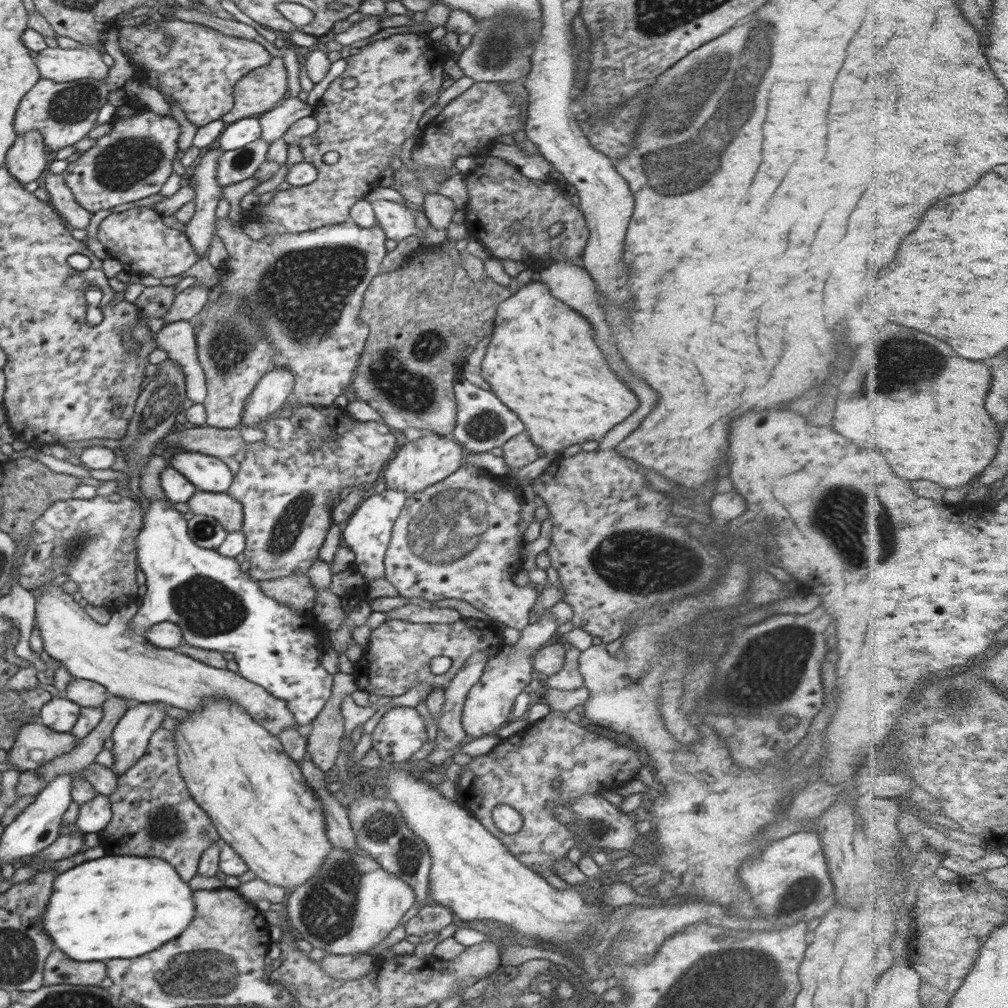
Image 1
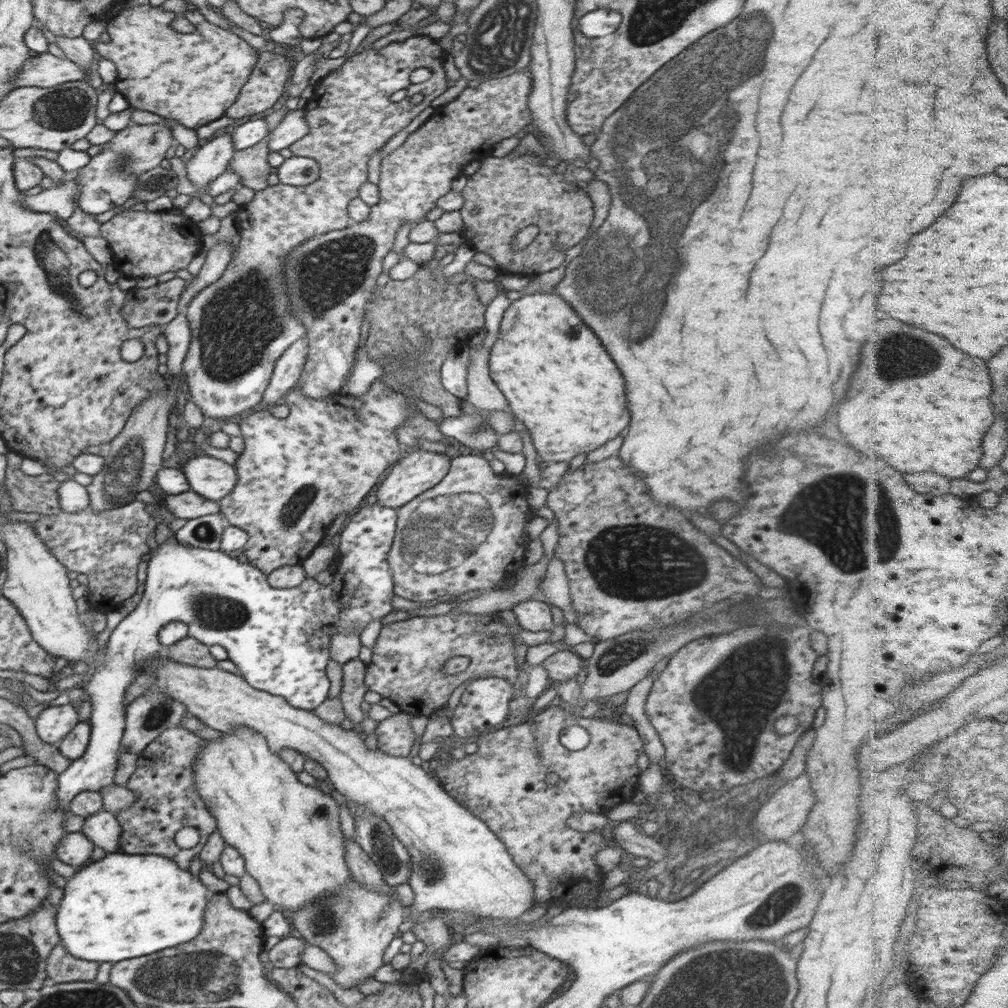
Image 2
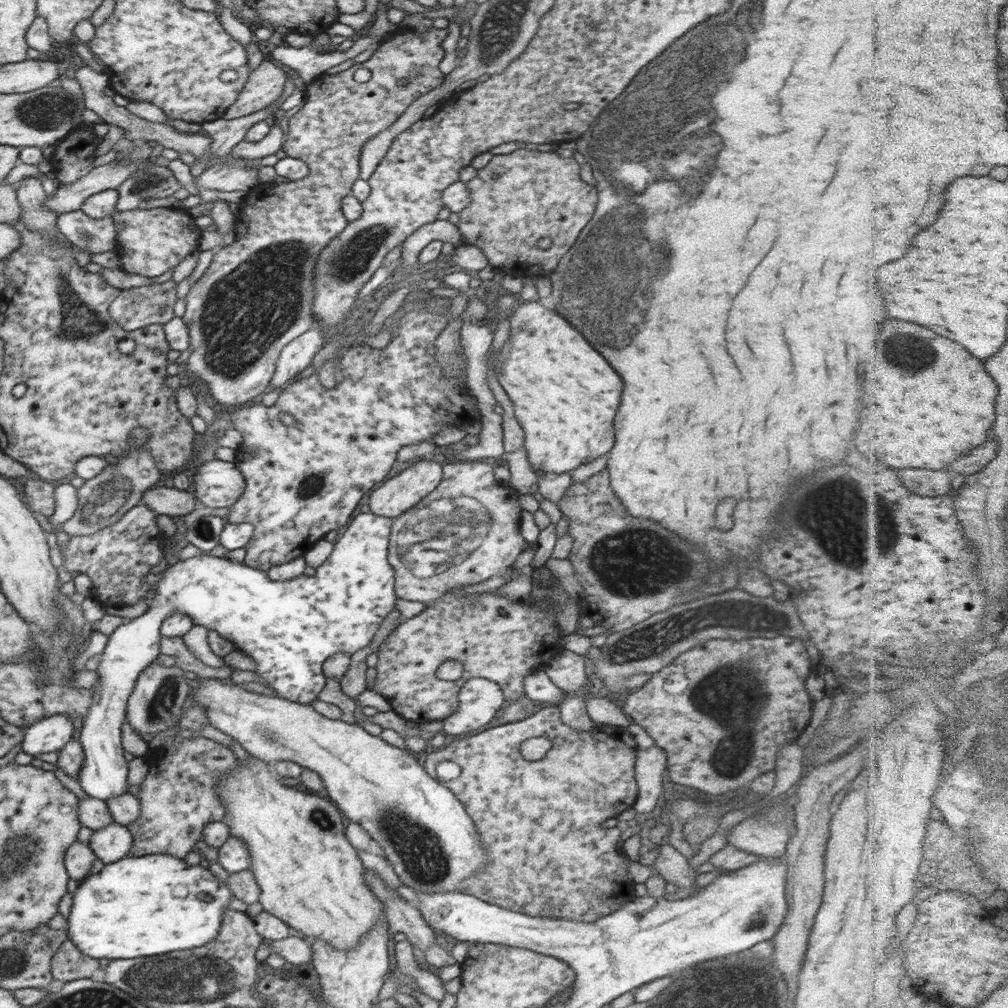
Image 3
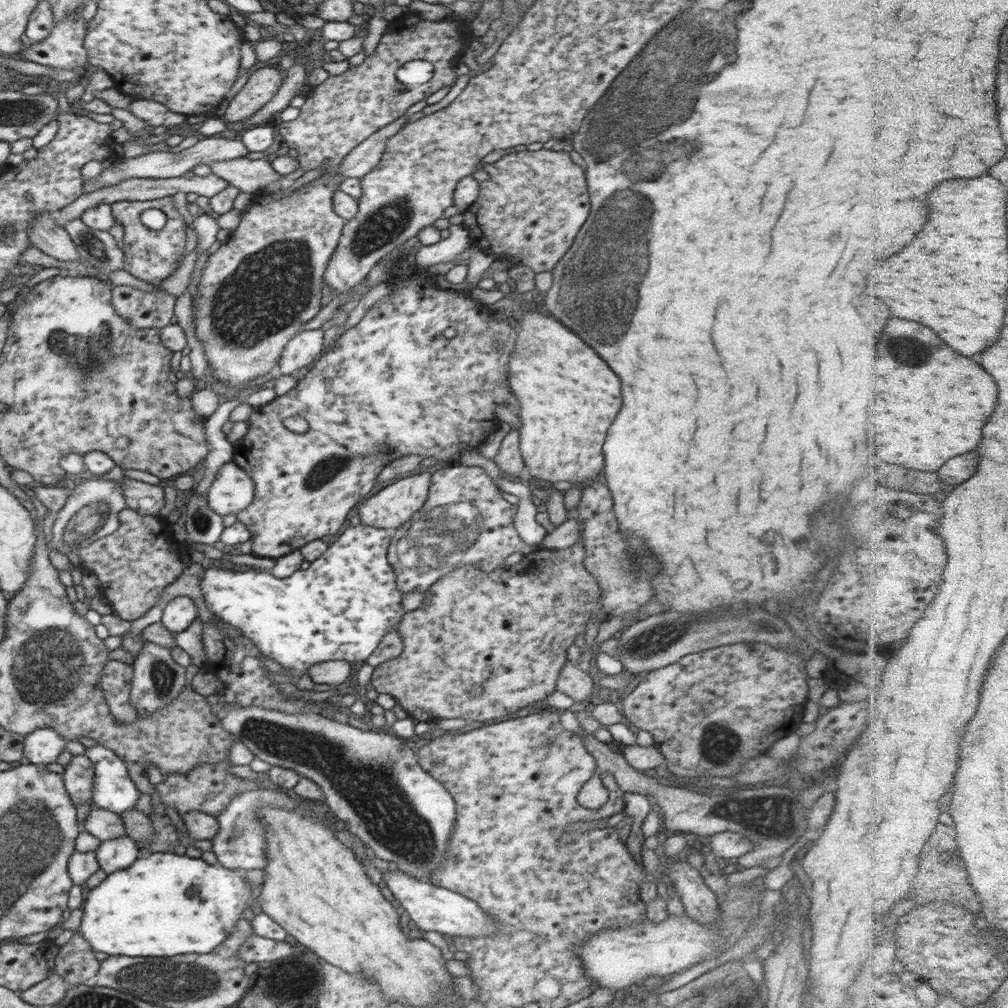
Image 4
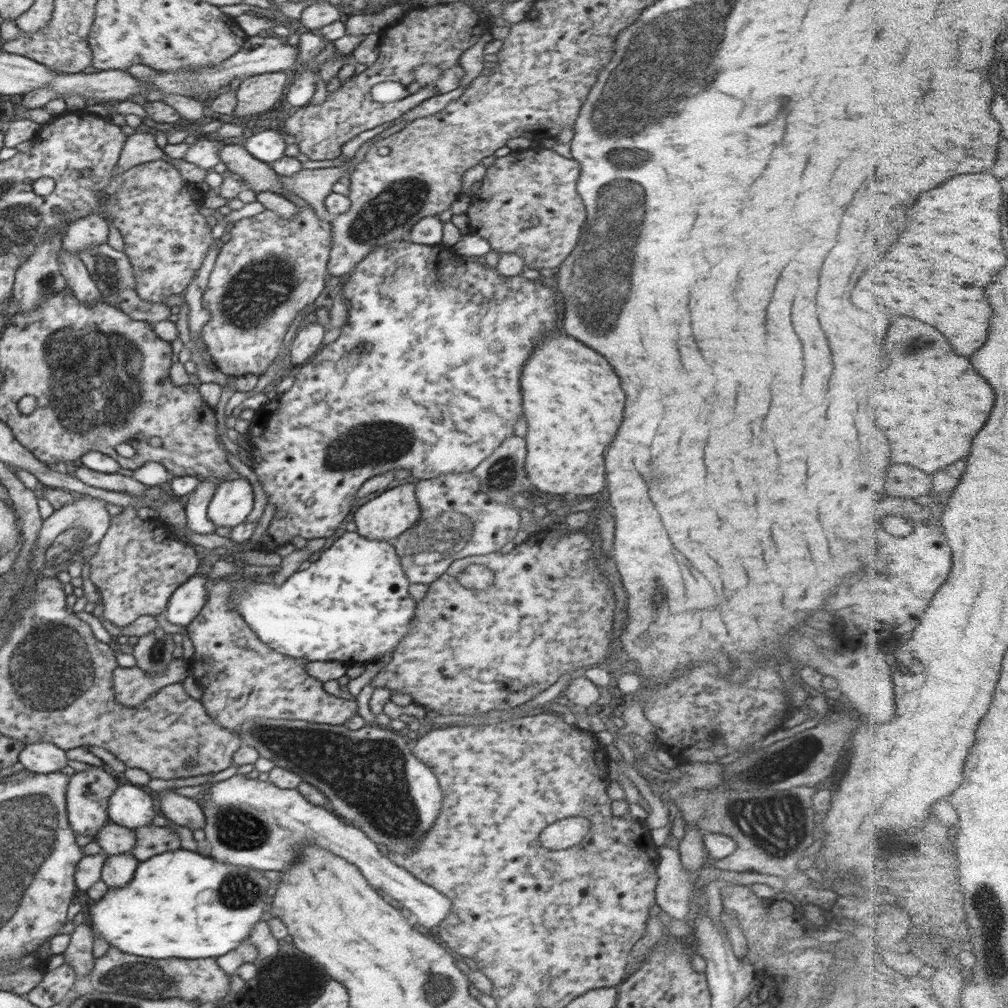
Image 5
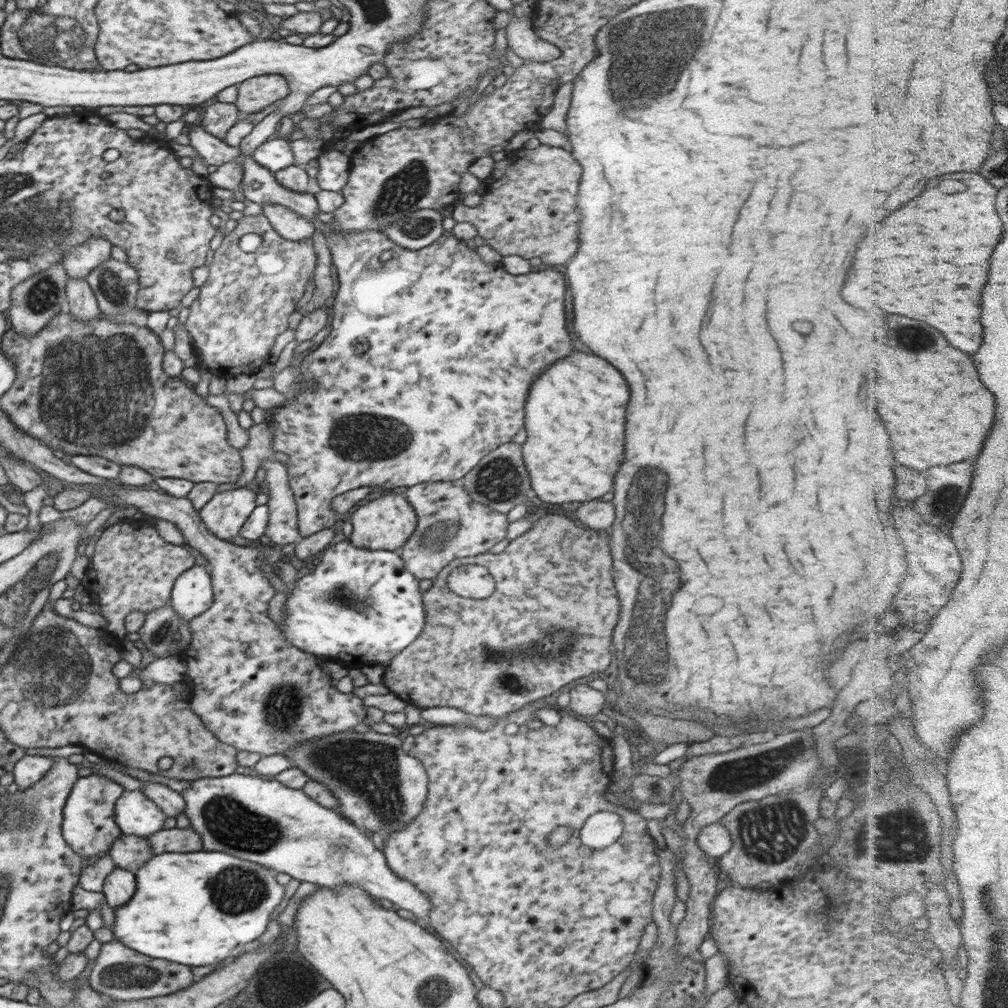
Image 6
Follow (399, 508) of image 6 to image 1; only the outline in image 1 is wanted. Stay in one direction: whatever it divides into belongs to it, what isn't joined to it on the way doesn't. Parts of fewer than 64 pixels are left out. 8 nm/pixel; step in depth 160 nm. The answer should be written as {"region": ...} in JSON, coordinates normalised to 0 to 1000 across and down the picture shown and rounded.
{"region":[[[424,429],[415,437],[407,437],[400,441],[393,452],[386,456],[381,466],[383,484],[394,484],[405,492],[433,480],[455,465],[458,458],[458,440],[450,435],[433,429]]]}

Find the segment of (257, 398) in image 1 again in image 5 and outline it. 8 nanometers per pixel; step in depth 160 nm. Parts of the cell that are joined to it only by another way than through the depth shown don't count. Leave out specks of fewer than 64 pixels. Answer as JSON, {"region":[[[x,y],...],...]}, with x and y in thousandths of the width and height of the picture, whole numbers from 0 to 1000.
{"region":[[[315,319],[302,322],[302,325],[295,329],[294,333],[291,333],[291,338],[288,340],[289,342],[285,349],[285,362],[302,362],[319,343],[321,332],[321,325]]]}

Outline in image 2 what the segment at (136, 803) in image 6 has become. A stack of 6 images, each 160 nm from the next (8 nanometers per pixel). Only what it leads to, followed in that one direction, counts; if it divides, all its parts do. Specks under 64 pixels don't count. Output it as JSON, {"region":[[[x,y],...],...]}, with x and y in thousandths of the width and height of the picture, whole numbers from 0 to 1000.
{"region":[[[374,498],[363,501],[349,512],[347,518],[337,527],[334,550],[338,552],[333,560],[326,561],[329,577],[325,580],[315,578],[313,573],[303,574],[292,583],[272,583],[267,580],[265,570],[247,558],[241,559],[218,546],[190,543],[182,538],[176,539],[177,532],[165,539],[152,540],[146,557],[146,572],[141,594],[109,629],[106,637],[104,658],[90,667],[82,685],[88,687],[92,705],[89,707],[89,736],[83,749],[71,755],[63,767],[57,769],[57,803],[67,803],[69,796],[84,785],[99,786],[112,778],[115,763],[121,751],[118,749],[119,736],[123,727],[126,701],[124,690],[127,682],[136,672],[142,661],[156,653],[159,645],[158,627],[168,617],[182,617],[187,620],[187,632],[200,639],[221,641],[226,654],[235,661],[237,669],[248,681],[279,690],[292,702],[311,705],[326,690],[328,677],[323,672],[323,658],[326,655],[326,639],[329,631],[357,625],[369,617],[379,614],[390,606],[390,571],[385,551],[394,526],[394,505]]]}

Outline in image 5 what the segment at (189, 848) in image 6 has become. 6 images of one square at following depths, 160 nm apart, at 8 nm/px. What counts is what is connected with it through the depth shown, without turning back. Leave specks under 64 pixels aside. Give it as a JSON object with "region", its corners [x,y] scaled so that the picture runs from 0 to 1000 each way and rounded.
{"region":[[[150,816],[133,822],[133,825],[135,838],[130,847],[137,856],[179,841],[179,830],[168,820],[157,820]]]}

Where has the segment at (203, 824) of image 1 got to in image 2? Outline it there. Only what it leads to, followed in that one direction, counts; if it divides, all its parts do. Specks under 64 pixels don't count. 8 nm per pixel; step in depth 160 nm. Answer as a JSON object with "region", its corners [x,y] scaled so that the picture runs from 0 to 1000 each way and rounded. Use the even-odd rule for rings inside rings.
{"region":[[[175,720],[161,726],[157,733],[137,749],[136,762],[127,774],[125,782],[137,792],[129,803],[115,809],[121,825],[118,845],[127,848],[157,848],[171,853],[179,862],[188,864],[190,853],[197,849],[206,830],[215,822],[215,815],[204,802],[192,782],[192,755],[204,741],[204,734],[189,725]],[[179,821],[196,821],[198,835],[188,843],[181,843],[173,837],[173,829]]]}

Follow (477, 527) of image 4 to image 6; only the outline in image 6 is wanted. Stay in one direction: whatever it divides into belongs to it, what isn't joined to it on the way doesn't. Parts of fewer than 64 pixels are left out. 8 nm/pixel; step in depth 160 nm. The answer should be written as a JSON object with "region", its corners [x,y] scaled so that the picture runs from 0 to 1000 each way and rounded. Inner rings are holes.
{"region":[[[459,476],[437,477],[430,479],[417,479],[404,484],[401,490],[403,496],[414,510],[414,523],[409,532],[398,542],[395,548],[400,554],[402,563],[415,575],[430,574],[440,563],[445,562],[446,558],[452,555],[459,557],[467,554],[466,558],[474,561],[474,552],[484,548],[490,540],[502,534],[502,523],[505,518],[502,509],[496,509],[486,505],[486,510],[480,514],[482,524],[476,526],[490,526],[490,530],[458,530],[458,526],[464,526],[466,522],[456,522],[456,516],[452,514],[442,514],[440,504],[437,504],[435,498],[435,488],[463,488],[460,484]],[[435,504],[438,506],[435,510]]]}

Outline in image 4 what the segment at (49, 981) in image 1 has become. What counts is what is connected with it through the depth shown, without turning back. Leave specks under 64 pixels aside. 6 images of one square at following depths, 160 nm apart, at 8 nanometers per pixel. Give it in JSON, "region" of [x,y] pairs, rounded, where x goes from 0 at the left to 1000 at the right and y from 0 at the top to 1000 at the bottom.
{"region":[[[76,924],[65,938],[59,940],[55,950],[56,966],[71,978],[82,976],[87,970],[96,968],[99,957],[89,936]]]}

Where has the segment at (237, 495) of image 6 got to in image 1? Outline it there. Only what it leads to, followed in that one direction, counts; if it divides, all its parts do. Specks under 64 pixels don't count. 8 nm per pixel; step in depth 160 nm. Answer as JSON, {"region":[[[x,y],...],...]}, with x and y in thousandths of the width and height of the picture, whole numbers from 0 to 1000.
{"region":[[[199,448],[168,449],[168,460],[182,470],[196,487],[224,489],[231,470],[220,454]]]}

